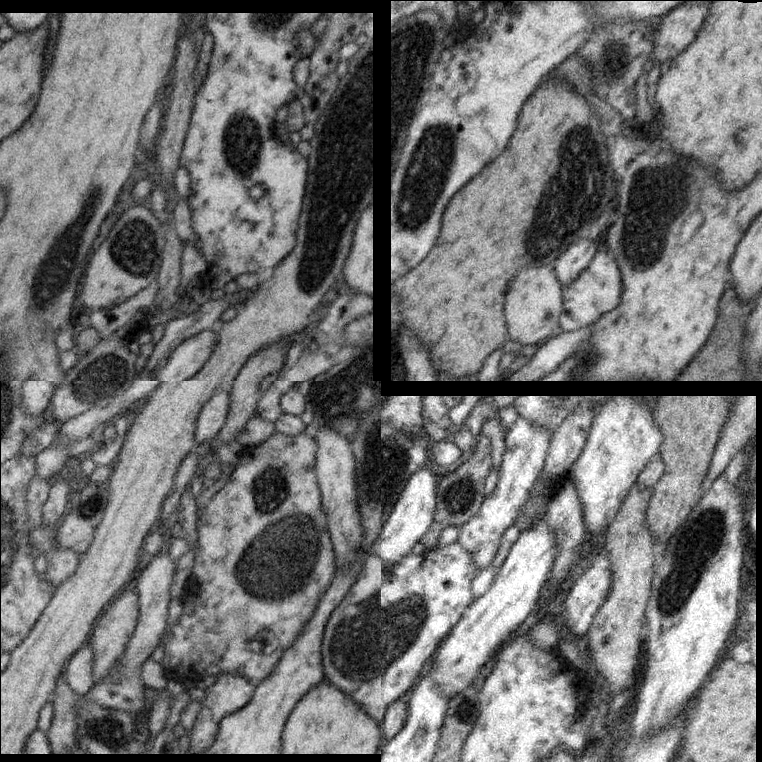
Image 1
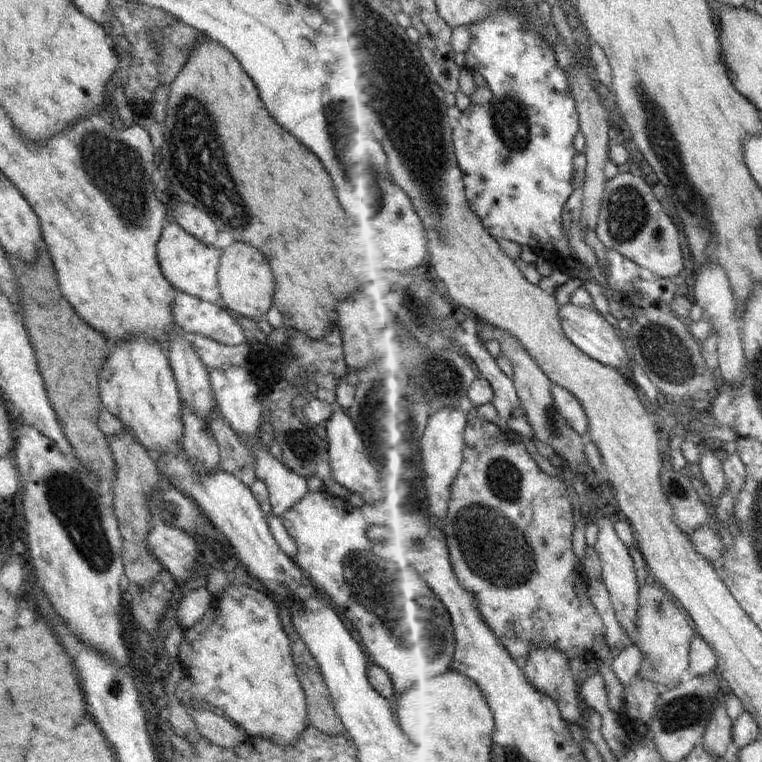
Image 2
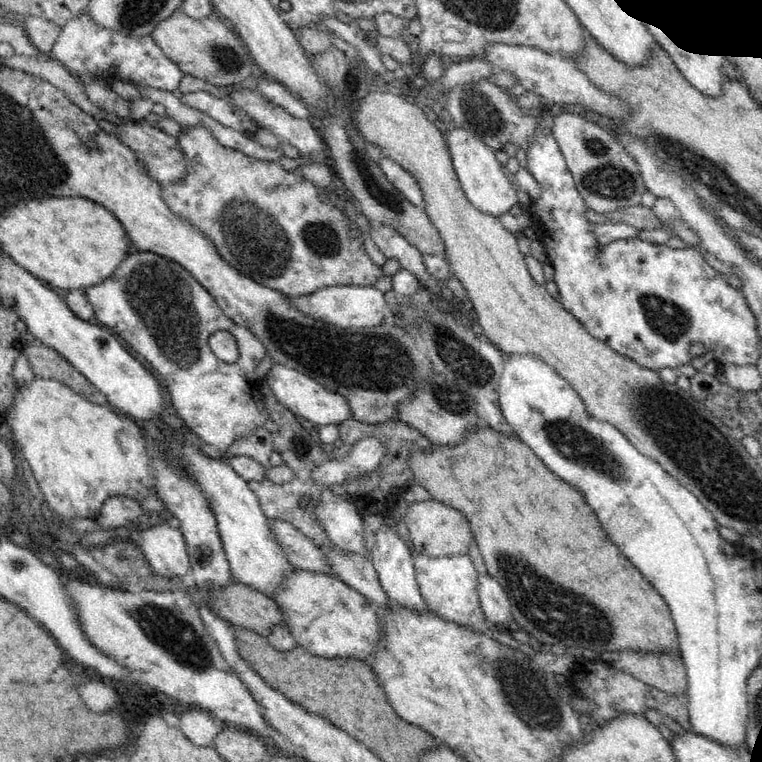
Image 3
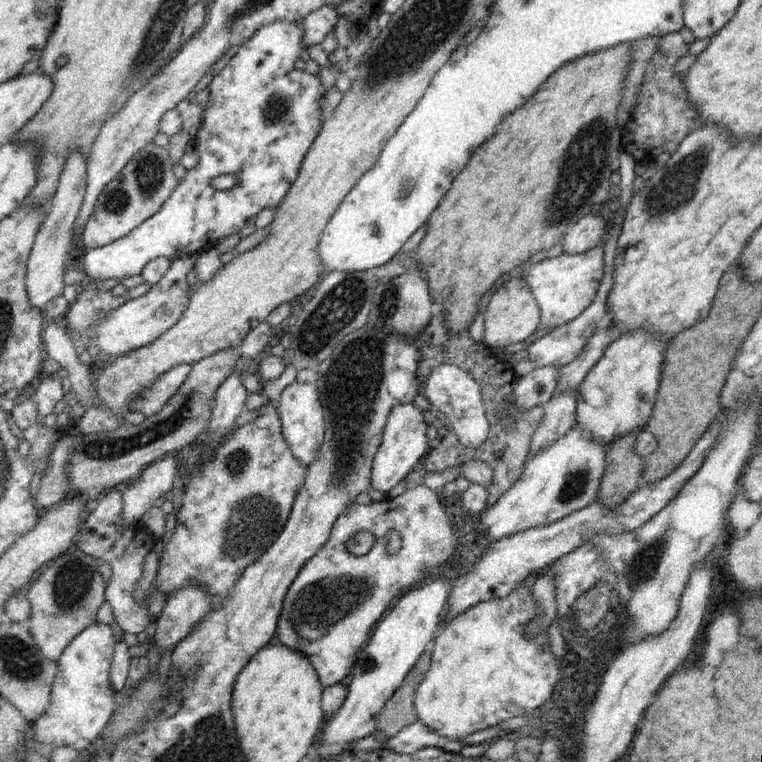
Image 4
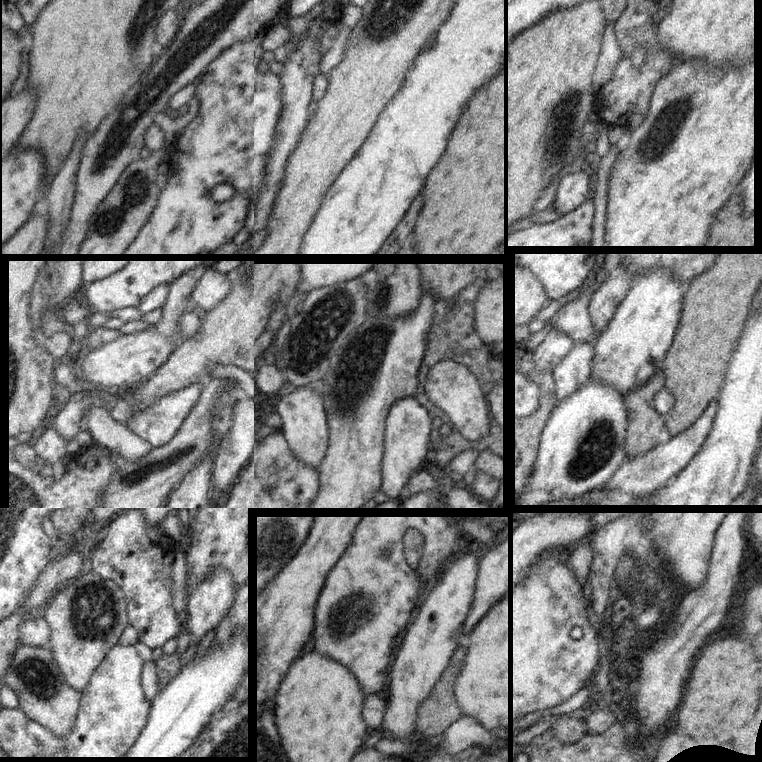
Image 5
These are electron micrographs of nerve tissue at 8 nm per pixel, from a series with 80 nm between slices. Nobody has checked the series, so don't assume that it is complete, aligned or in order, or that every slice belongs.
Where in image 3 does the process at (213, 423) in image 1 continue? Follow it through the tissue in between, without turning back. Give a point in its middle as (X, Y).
(406, 186)

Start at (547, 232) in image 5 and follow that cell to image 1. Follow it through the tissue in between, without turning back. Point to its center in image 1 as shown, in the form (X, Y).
(598, 291)

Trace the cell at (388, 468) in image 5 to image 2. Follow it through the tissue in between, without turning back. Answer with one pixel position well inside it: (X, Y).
(349, 466)

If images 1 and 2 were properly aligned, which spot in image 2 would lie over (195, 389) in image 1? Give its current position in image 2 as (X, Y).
(576, 377)

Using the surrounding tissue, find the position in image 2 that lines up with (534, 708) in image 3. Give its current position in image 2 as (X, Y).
(96, 150)

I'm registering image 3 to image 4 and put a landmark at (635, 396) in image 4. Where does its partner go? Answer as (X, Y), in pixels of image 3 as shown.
(336, 638)

